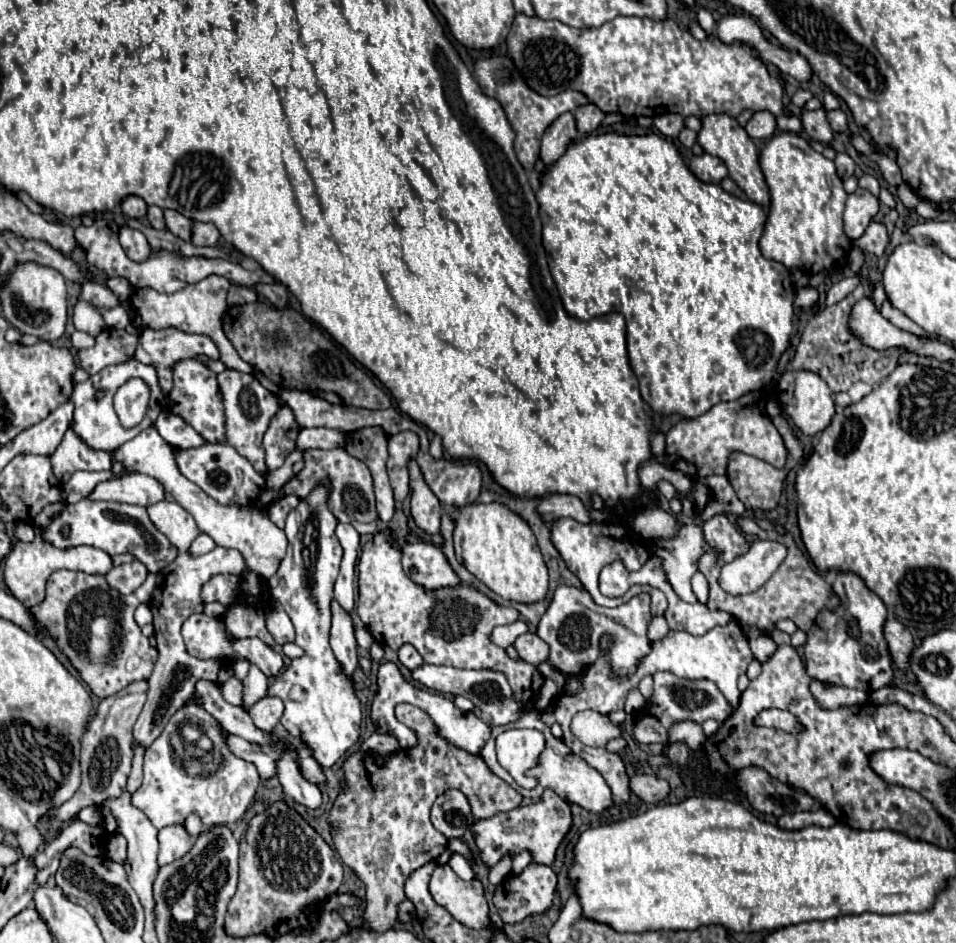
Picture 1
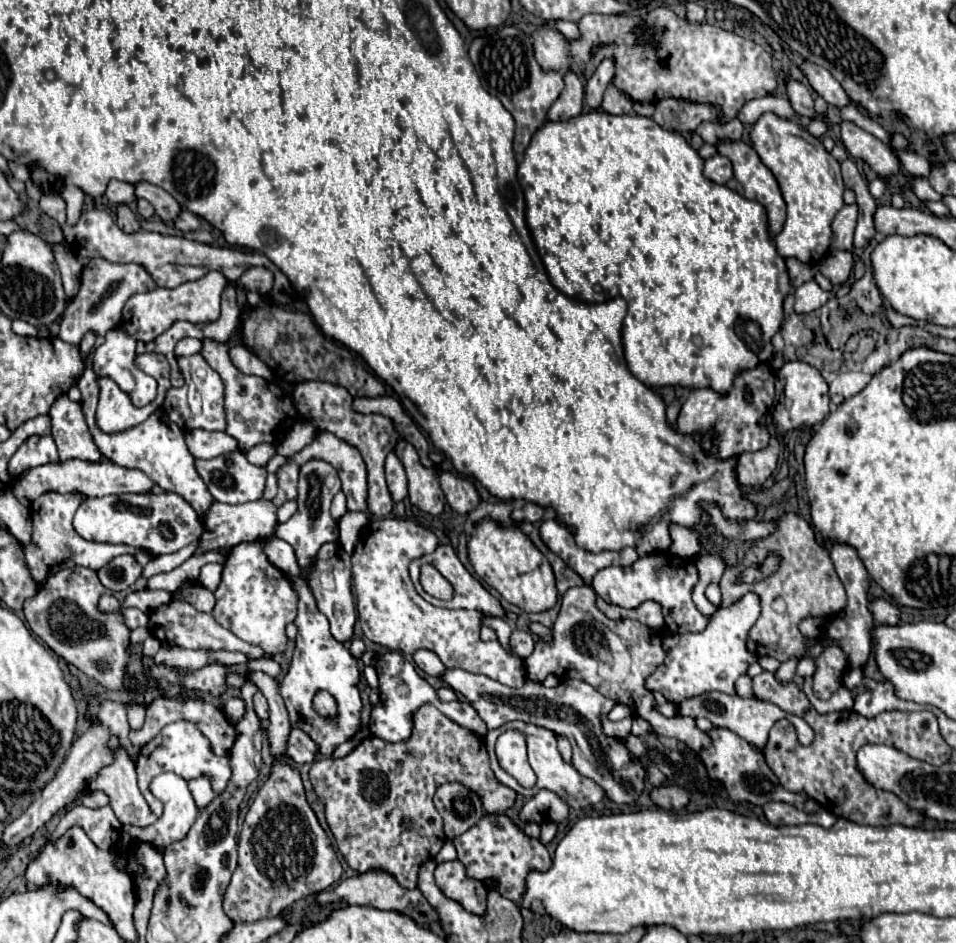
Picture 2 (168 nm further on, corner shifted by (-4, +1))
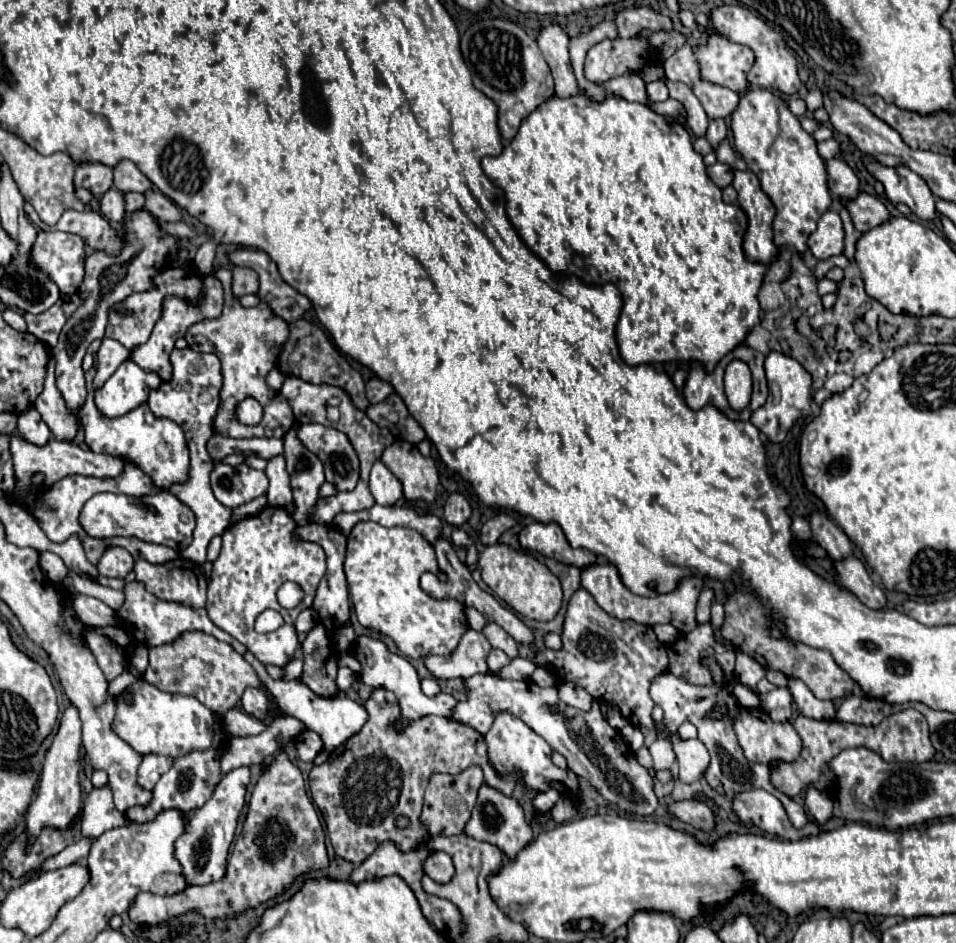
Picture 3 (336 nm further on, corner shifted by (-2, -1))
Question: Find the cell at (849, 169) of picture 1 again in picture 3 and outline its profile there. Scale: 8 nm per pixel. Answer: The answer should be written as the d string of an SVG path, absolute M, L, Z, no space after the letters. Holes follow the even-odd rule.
M830 159L826 161L826 173L828 173L828 191L832 197L840 199L854 199L860 191L858 177L848 167L846 161Z

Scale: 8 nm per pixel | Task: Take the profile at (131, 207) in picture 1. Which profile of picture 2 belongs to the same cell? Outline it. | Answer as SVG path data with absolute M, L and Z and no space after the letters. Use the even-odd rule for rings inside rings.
M110 181L110 183L108 183L108 189L106 189L106 197L108 197L112 203L128 205L128 203L136 201L136 197L134 197L134 185L122 183L122 181Z

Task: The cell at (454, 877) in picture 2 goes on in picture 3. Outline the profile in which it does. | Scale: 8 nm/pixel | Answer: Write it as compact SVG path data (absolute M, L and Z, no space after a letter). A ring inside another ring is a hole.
M432 851L424 859L424 873L428 877L432 877L436 883L448 883L454 875L454 865L452 865L450 855L440 853L440 851Z

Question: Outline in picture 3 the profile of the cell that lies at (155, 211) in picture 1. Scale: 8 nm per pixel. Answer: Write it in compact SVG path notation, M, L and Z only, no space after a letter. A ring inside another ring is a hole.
M134 191L124 193L124 201L126 201L126 211L128 211L128 213L132 213L132 211L144 207L144 195L134 193Z

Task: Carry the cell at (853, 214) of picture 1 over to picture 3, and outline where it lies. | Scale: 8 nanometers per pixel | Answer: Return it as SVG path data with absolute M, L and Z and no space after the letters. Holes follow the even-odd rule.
M826 211L818 219L816 231L808 237L808 249L816 259L828 259L832 255L842 255L844 251L844 229L840 215Z

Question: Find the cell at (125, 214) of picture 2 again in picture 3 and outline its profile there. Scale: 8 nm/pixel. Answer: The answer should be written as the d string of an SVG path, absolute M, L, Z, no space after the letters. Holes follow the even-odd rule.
M112 187L110 191L106 191L100 199L100 213L108 219L108 221L122 221L126 215L124 209L124 197L120 191L116 191L116 187Z

